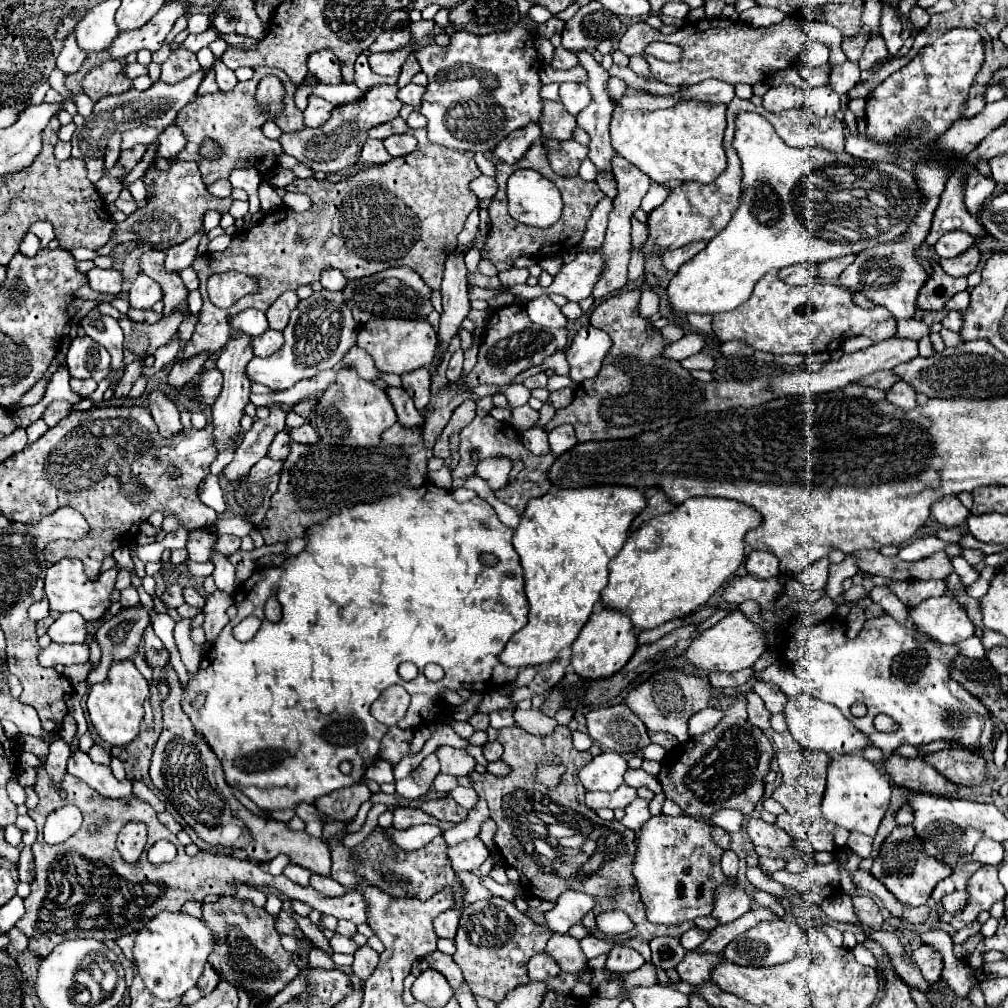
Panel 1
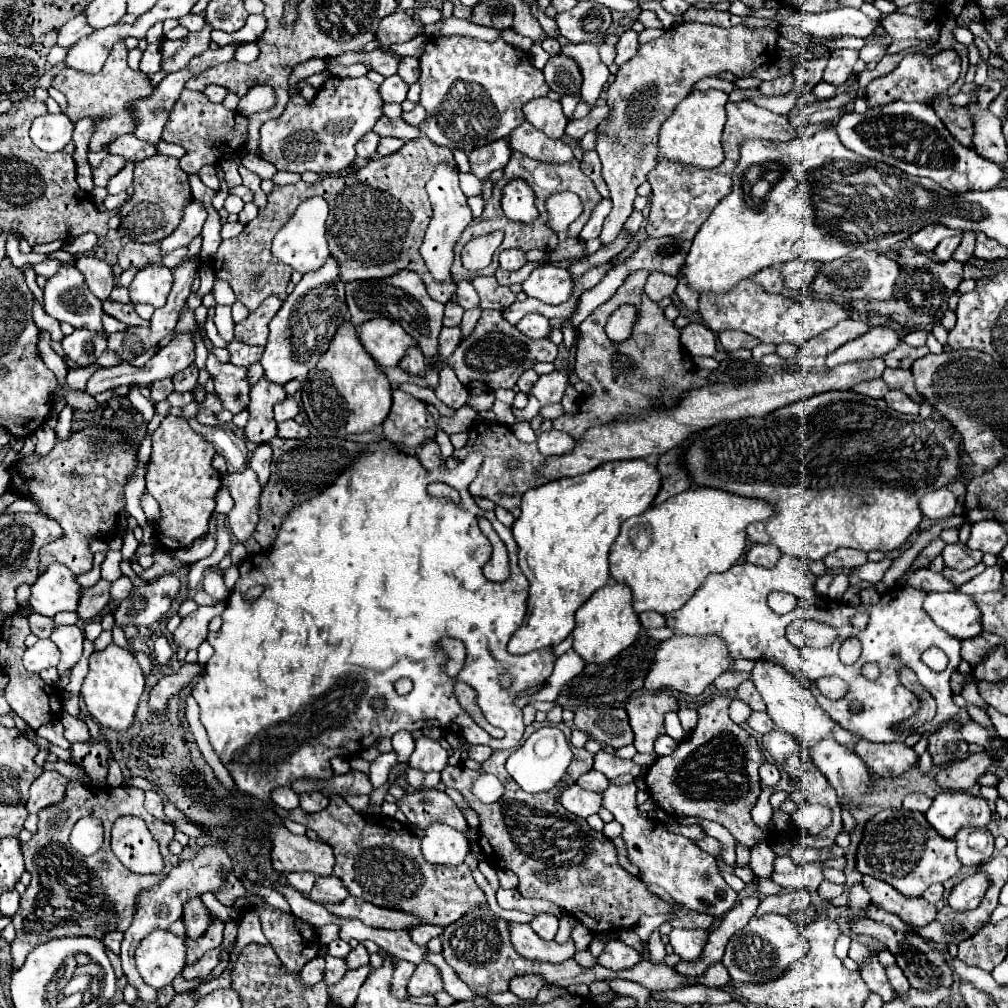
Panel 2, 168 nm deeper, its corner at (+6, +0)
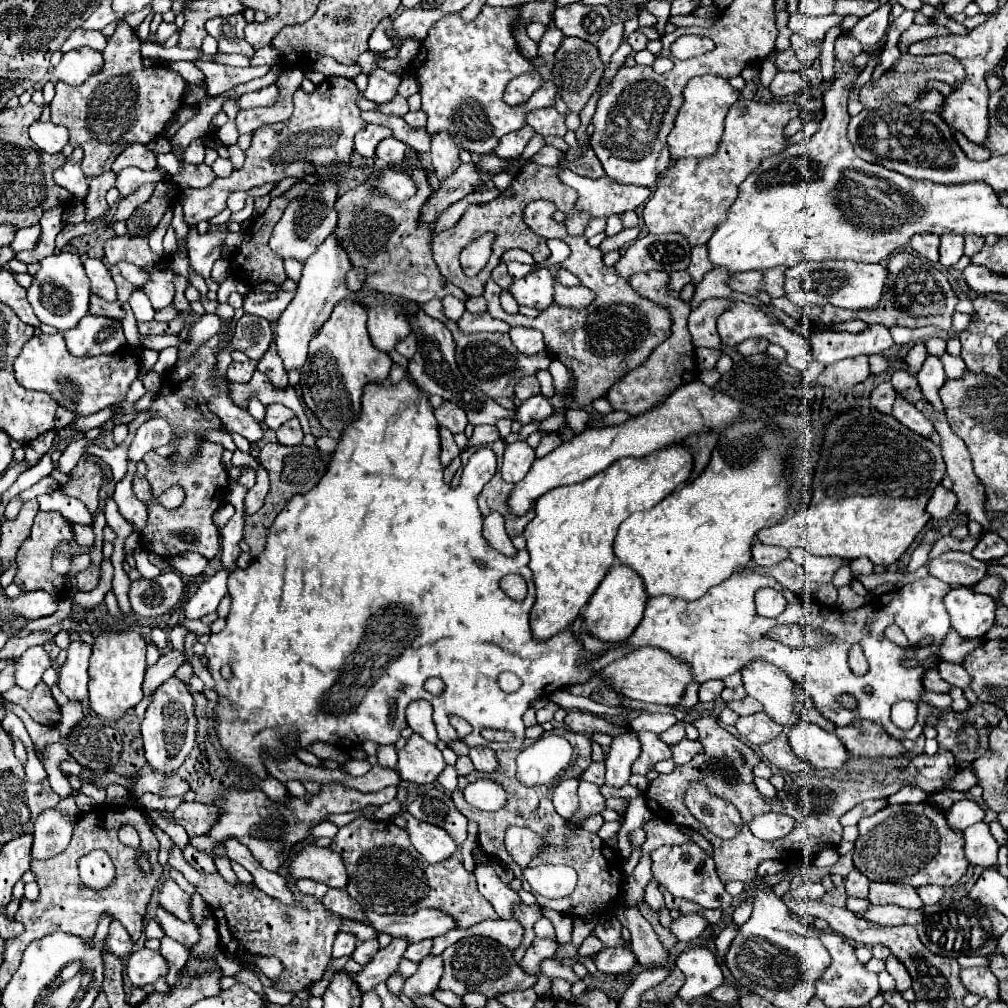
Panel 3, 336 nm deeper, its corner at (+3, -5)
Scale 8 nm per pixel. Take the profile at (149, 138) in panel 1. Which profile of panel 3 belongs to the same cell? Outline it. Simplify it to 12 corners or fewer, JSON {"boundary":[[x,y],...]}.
{"boundary":[[132,144],[114,160],[118,174],[126,166],[154,170],[156,156],[144,144]]}

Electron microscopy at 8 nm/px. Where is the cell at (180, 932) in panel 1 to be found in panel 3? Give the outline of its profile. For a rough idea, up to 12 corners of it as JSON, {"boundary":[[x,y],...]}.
{"boundary":[[158,950],[130,954],[126,976],[134,986],[156,982],[168,972]]}

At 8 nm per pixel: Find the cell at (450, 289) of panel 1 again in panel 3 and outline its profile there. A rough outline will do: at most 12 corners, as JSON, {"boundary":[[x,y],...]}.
{"boundary":[[448,132],[432,136],[430,160],[438,180],[460,166],[460,146]]}

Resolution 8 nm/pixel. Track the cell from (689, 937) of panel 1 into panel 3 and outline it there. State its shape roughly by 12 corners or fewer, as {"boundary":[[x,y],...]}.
{"boundary":[[688,948],[676,966],[686,976],[686,1004],[722,984],[722,970],[706,948]]}

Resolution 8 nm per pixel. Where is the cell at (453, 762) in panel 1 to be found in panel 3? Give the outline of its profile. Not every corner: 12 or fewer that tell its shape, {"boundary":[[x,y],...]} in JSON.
{"boundary":[[418,734],[398,750],[398,772],[412,784],[434,782],[446,762]]}

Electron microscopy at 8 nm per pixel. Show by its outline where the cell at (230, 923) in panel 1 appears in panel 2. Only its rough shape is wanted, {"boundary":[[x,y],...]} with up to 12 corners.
{"boundary":[[199,897],[185,903],[187,937],[199,939],[215,921]]}

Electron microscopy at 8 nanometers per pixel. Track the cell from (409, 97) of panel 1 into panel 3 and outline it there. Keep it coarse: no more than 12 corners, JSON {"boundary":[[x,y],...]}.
{"boundary":[[376,68],[364,96],[382,104],[396,96],[400,78]]}

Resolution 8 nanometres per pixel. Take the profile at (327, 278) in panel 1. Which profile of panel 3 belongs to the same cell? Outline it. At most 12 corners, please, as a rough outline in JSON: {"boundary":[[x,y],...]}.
{"boundary":[[340,170],[288,202],[270,236],[278,256],[306,258],[336,228]]}

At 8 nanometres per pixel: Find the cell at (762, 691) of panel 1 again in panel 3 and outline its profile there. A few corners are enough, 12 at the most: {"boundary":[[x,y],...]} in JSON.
{"boundary":[[746,696],[738,702],[728,702],[730,710],[740,716],[762,710],[760,702]]}

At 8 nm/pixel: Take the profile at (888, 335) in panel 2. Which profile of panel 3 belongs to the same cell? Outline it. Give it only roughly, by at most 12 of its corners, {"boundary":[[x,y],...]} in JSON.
{"boundary":[[848,358],[816,378],[844,394],[870,376],[868,358]]}

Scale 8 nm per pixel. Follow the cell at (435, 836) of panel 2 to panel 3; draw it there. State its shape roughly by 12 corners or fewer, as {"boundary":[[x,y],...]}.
{"boundary":[[404,812],[412,846],[440,862],[456,852],[450,834]]}

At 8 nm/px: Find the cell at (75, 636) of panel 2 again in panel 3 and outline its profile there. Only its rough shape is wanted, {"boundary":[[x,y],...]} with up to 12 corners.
{"boundary":[[70,642],[60,690],[70,700],[88,698],[90,644]]}

